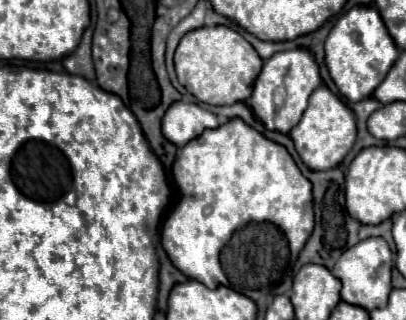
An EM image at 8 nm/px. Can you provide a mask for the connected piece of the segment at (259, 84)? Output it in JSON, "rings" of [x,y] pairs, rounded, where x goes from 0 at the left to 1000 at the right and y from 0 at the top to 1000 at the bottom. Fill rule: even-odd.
{"rings":[[[732,150],[732,156],[682,163],[663,188],[653,188],[653,200],[648,200],[648,219],[643,219],[643,231],[628,256],[628,281],[623,281],[623,300],[618,300],[618,338],[623,338],[628,363],[653,388],[658,406],[682,406],[682,413],[707,419],[741,375],[741,363],[756,338],[761,300],[786,263],[791,263],[786,213],[781,213],[761,156]],[[687,269],[707,275],[707,313],[692,338],[682,338],[672,325],[672,288]]]}

